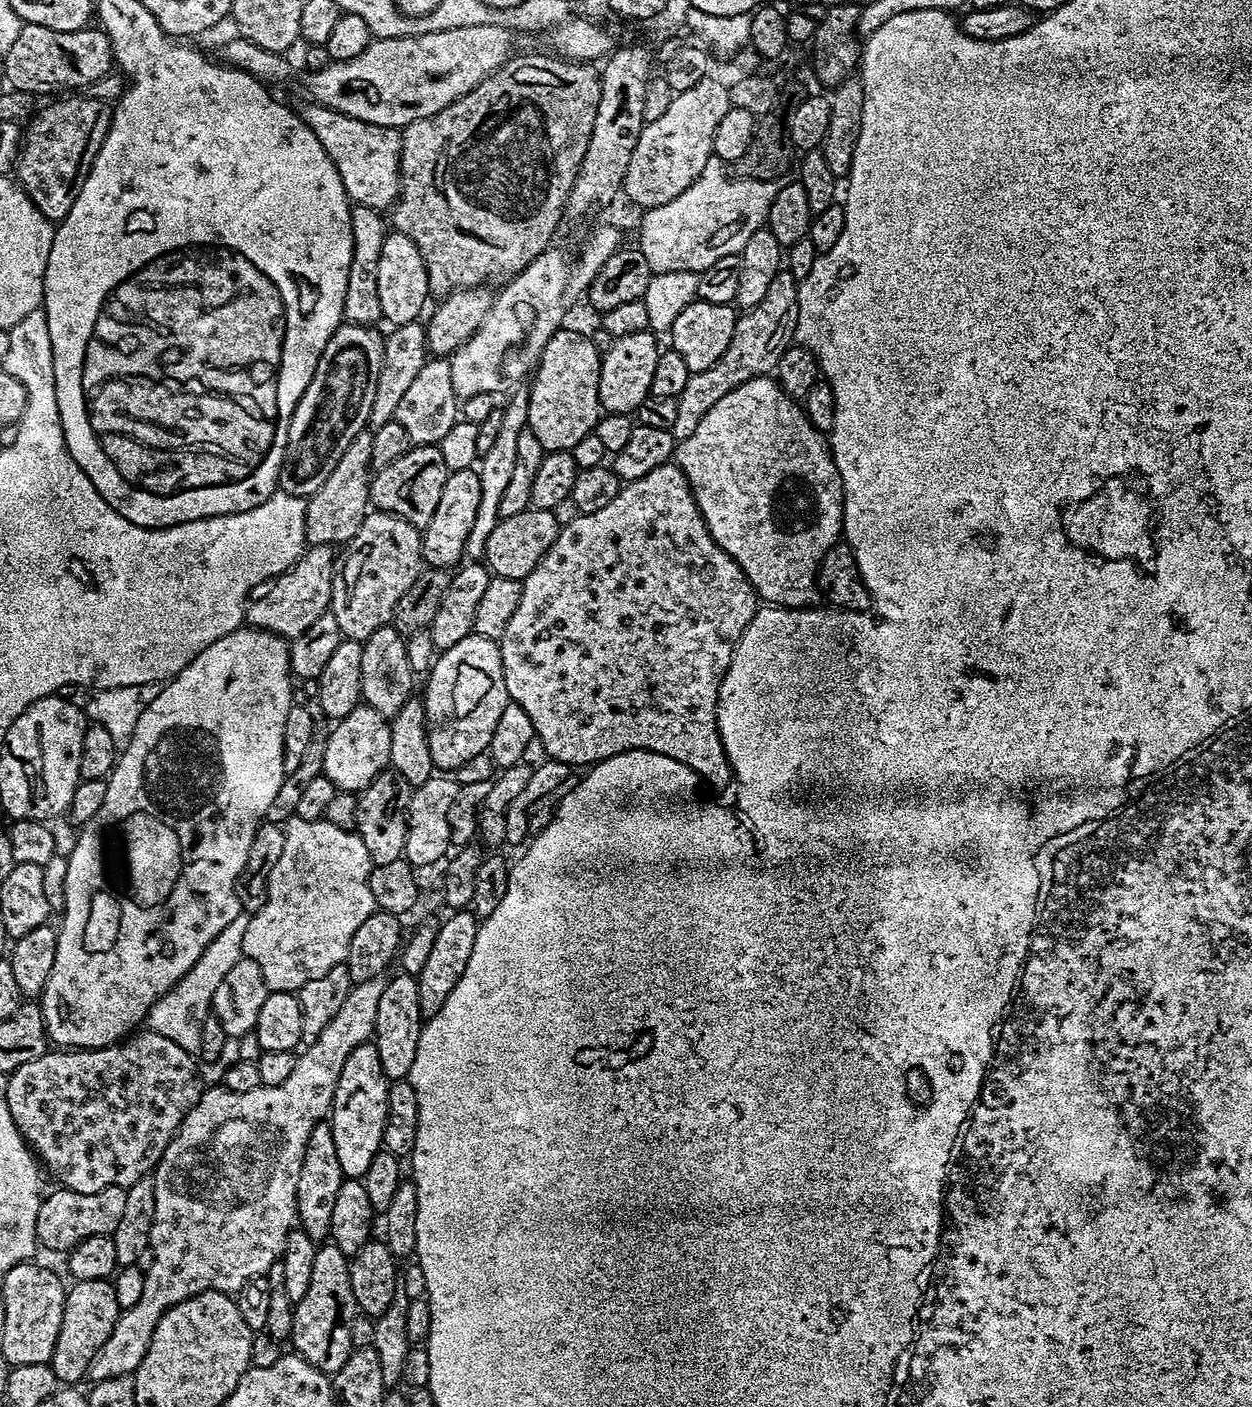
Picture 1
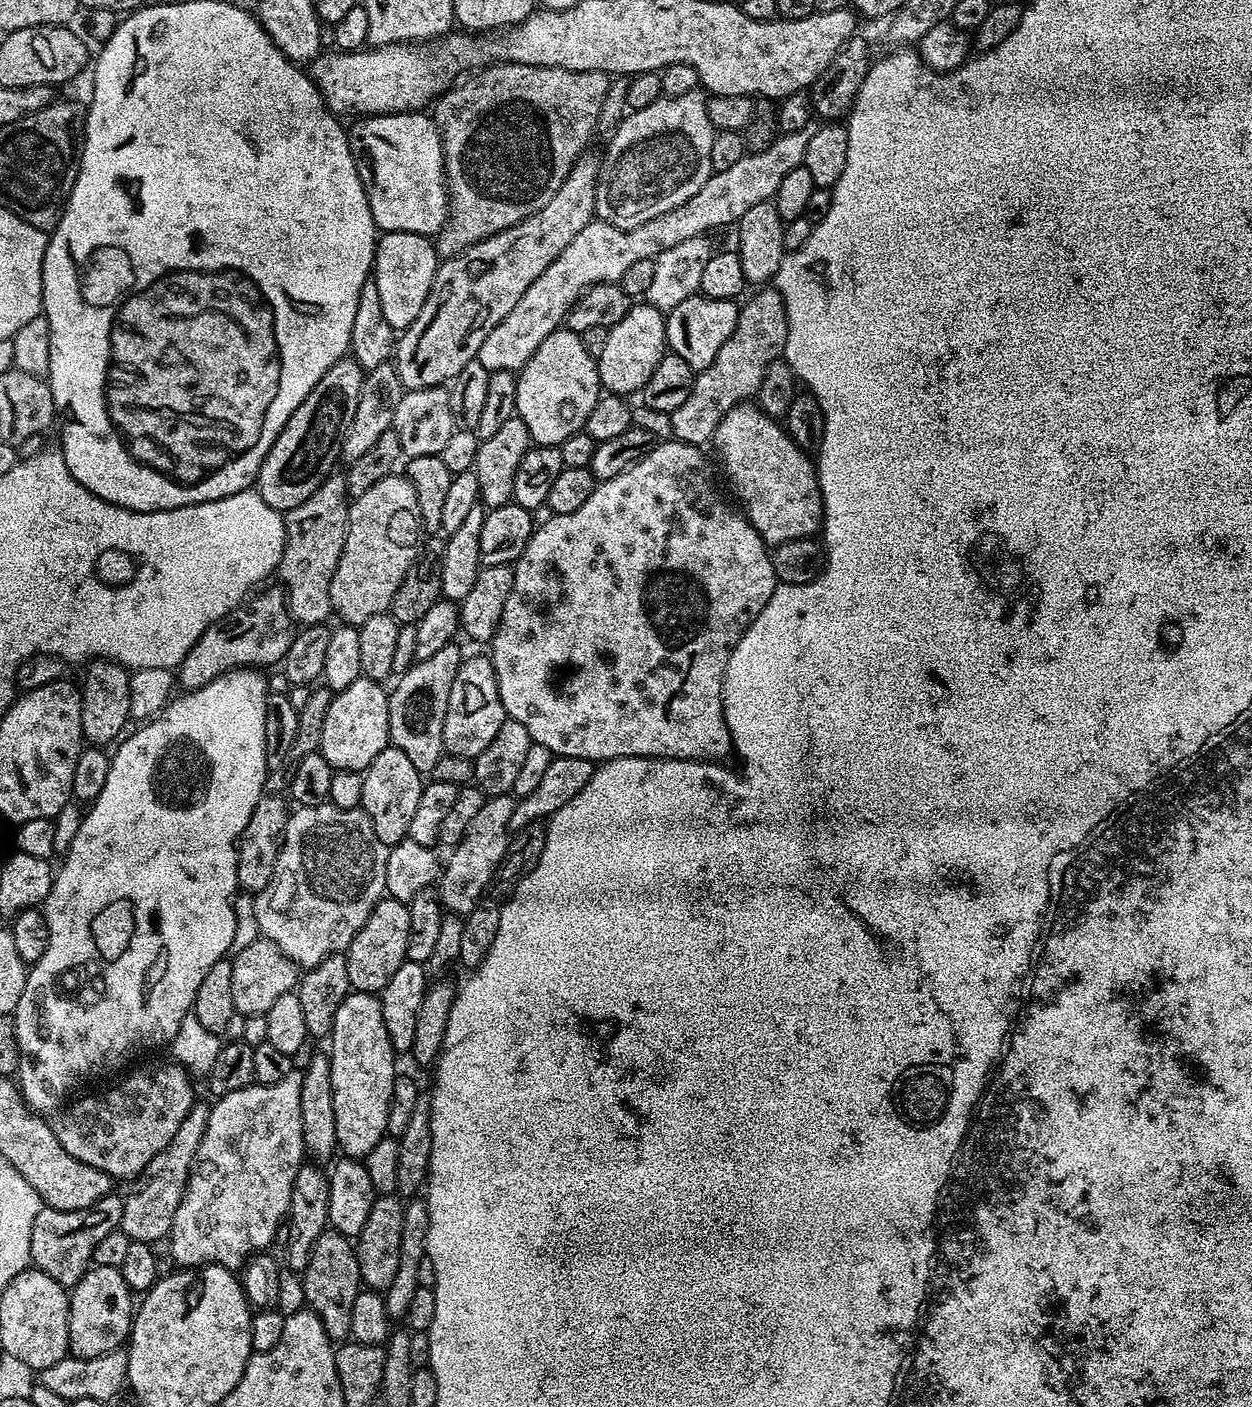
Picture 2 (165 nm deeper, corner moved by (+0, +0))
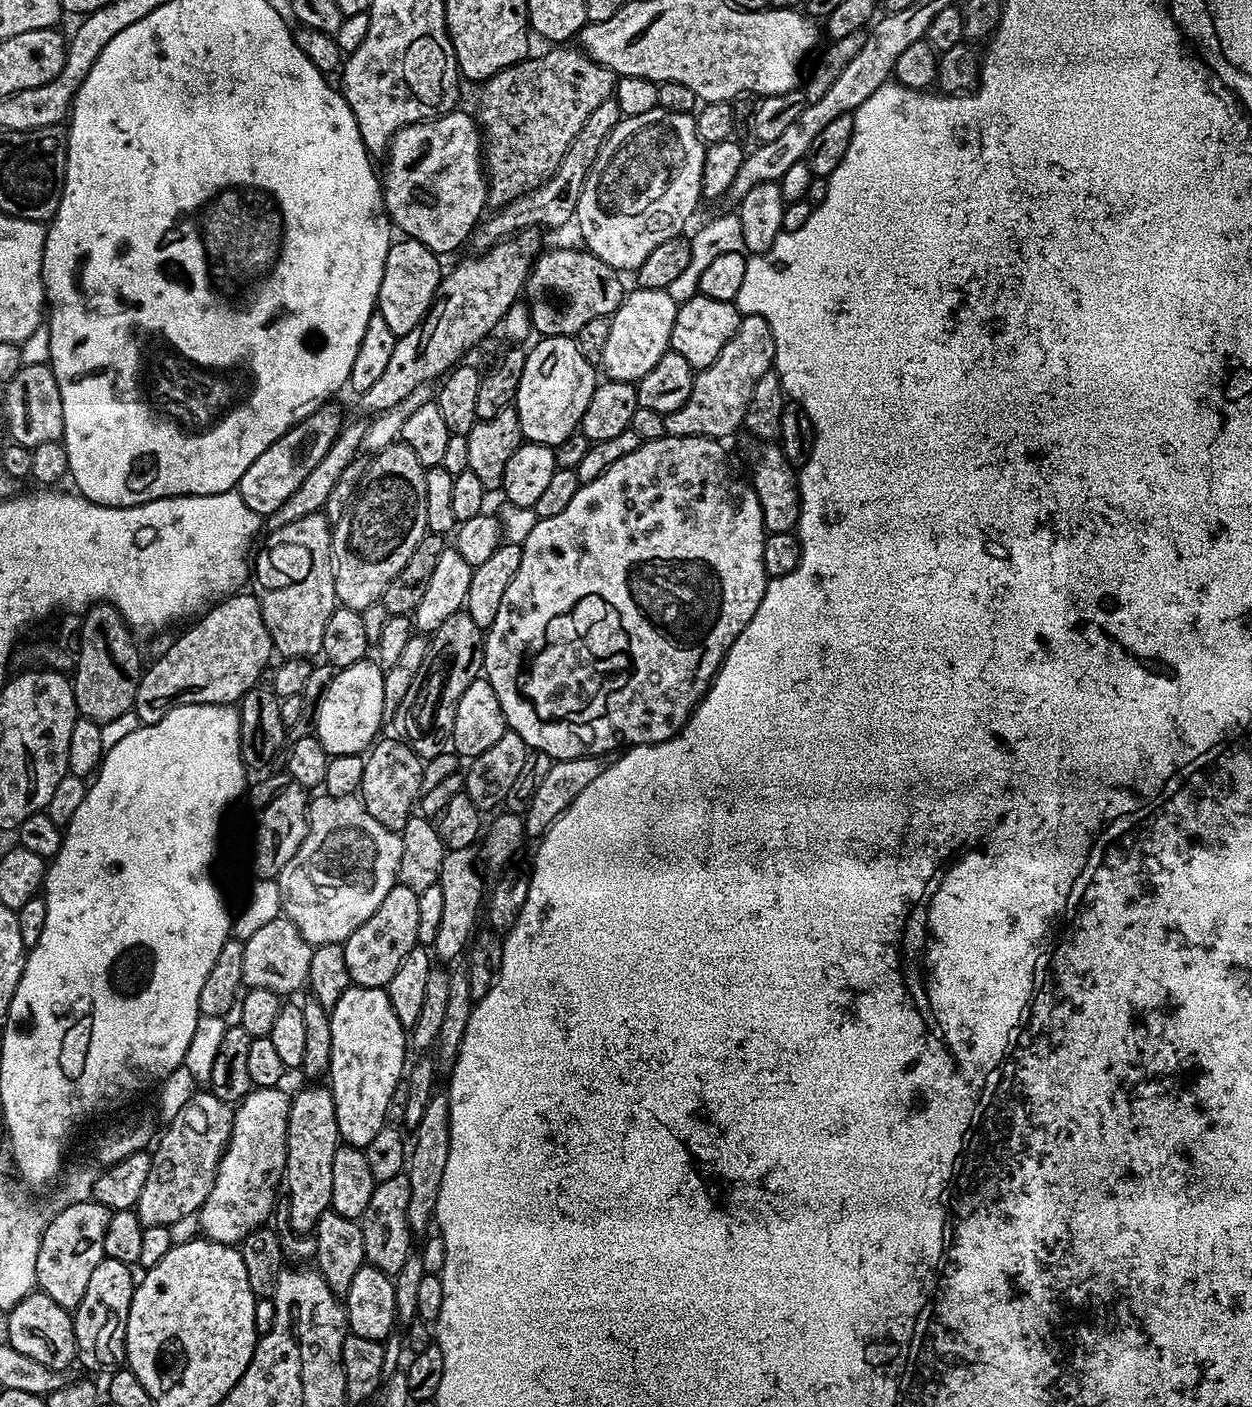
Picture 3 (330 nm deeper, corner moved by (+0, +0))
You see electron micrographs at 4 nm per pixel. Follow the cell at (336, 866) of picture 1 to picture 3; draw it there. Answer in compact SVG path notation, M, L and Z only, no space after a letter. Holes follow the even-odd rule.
M320 794L308 805L308 833L298 846L294 858L282 866L275 882L282 894L282 912L306 938L310 945L343 944L382 906L382 898L398 883L402 862L400 833L391 832L382 822L368 813L364 801L356 796L329 796Z

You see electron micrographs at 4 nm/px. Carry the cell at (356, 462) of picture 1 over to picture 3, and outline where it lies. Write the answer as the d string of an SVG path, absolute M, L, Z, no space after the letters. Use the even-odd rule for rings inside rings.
M323 511L314 514L306 514L304 518L298 518L296 522L286 522L286 526L281 528L272 528L268 536L268 568L269 572L264 572L260 576L260 585L254 589L254 595L260 602L260 613L266 622L266 630L272 639L273 649L281 657L303 656L305 658L316 658L321 655L320 647L322 646L322 634L326 634L326 622L330 622L330 614L338 607L336 591L334 590L334 570L332 569L332 530L333 525L330 523Z

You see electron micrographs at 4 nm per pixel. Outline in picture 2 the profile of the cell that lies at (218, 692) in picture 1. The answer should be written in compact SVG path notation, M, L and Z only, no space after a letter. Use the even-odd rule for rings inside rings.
M234 668L214 678L206 686L185 691L180 694L184 696L176 696L163 709L162 714L149 719L143 726L138 727L140 729L133 736L125 735L115 745L116 752L111 753L112 765L102 786L102 794L98 794L98 798L91 801L89 808L92 809L83 813L77 837L74 838L67 855L63 857L62 872L55 873L46 901L50 942L46 946L46 954L42 954L42 958L29 967L26 990L22 990L22 998L18 998L14 1013L20 1051L18 1087L33 1112L55 1113L65 1103L64 1096L71 1097L71 1092L79 1084L86 1083L91 1076L108 1072L111 1068L122 1067L135 1052L160 1048L163 1044L164 1047L171 1045L172 1039L182 1026L182 1018L191 1013L194 994L198 994L202 978L206 978L206 973L210 971L210 966L214 966L214 962L225 959L232 952L238 899L236 850L254 806L260 801L260 797L265 795L264 779L270 775L266 762L266 698L270 688L269 685L264 685L260 674L250 668Z

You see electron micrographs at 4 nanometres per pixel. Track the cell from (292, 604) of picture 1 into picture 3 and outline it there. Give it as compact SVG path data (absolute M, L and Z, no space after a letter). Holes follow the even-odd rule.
M229 594L219 602L213 603L195 621L197 624L193 628L186 629L149 668L147 665L143 669L140 683L136 686L136 702L134 705L134 716L140 719L137 721L141 725L157 724L164 716L165 710L177 704L235 705L250 689L261 683L260 675L263 674L264 667L266 667L266 672L269 667L268 659L274 656L272 639L266 630L266 622L260 613L259 600L252 594L240 595Z

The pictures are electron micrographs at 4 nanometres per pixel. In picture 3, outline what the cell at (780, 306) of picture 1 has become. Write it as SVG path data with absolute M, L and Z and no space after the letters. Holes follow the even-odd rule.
M741 315L734 338L722 346L722 354L693 375L690 398L678 410L664 417L665 430L670 436L705 436L723 441L731 432L741 431L750 394L762 374L773 371L776 362L774 334L770 322L761 316Z

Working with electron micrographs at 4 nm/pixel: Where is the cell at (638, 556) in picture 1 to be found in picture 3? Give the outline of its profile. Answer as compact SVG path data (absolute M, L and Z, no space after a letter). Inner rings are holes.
M664 435L657 440L645 440L638 446L638 450L634 450L634 454L626 454L626 458L618 458L618 462L614 462L614 466L610 466L610 470L606 470L601 476L594 478L594 482L581 484L578 494L574 494L570 506L566 506L566 510L562 510L562 514L554 514L554 518L546 518L545 520L539 519L534 530L530 533L530 538L526 538L526 542L522 546L522 563L518 566L518 574L514 574L514 582L510 582L505 596L502 597L502 607L499 608L498 615L494 617L492 625L486 629L482 672L490 682L490 686L494 686L494 694L498 694L498 706L502 706L505 725L511 731L516 732L518 738L522 738L522 742L526 742L531 751L545 752L552 756L553 761L557 761L587 755L603 757L604 752L613 751L612 753L615 753L625 746L657 744L663 740L669 740L683 728L684 723L687 722L692 711L707 692L708 685L711 684L717 670L723 664L730 646L738 638L738 634L742 630L746 630L750 618L754 618L754 610L758 610L758 602L762 602L762 594L769 581L769 576L763 568L763 546L766 537L764 515L755 488L745 477L743 480L732 469L732 464L728 461L727 454L724 453L724 446L721 441L711 440L705 436Z

